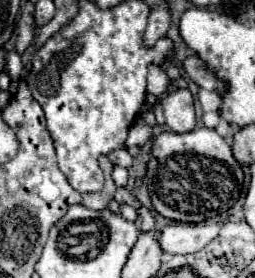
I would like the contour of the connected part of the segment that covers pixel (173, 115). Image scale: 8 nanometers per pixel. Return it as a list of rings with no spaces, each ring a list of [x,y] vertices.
[[[177,89],[161,101],[165,113],[165,125],[175,133],[187,133],[195,129],[195,107],[189,89]]]

